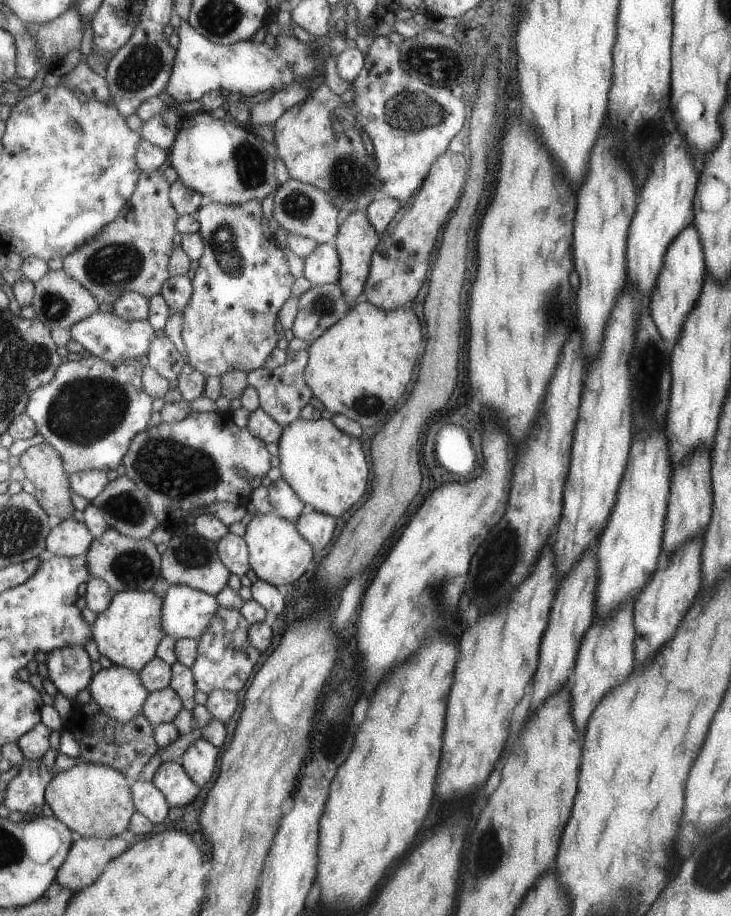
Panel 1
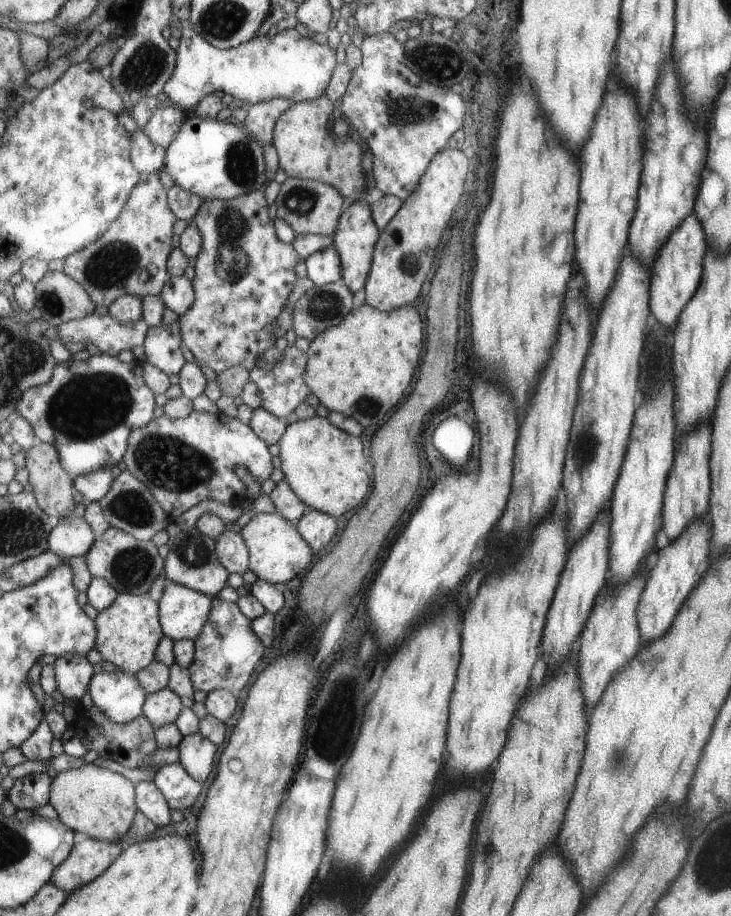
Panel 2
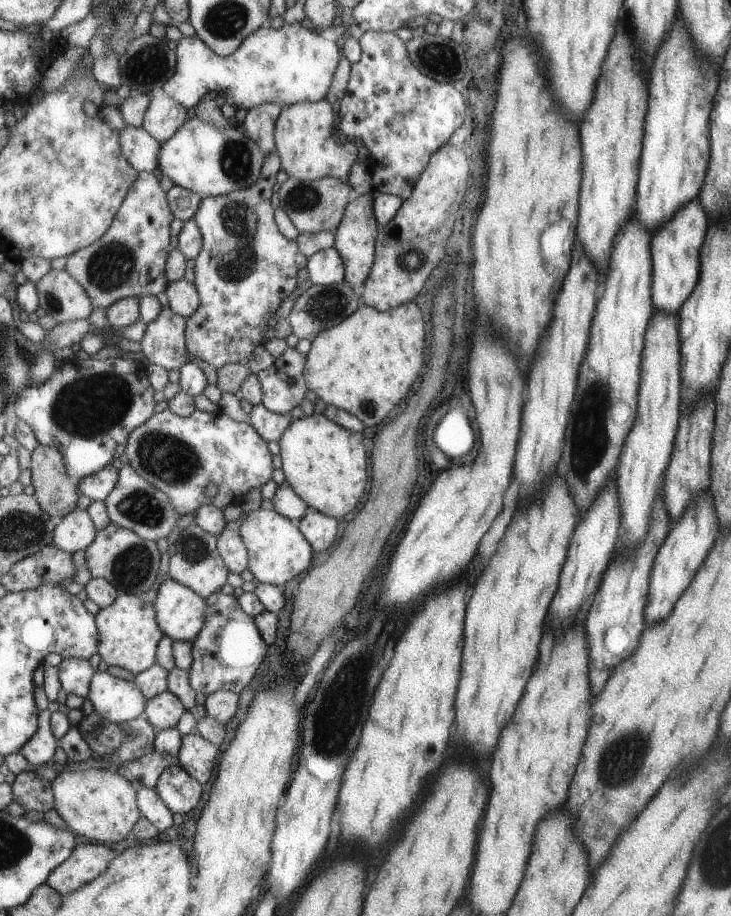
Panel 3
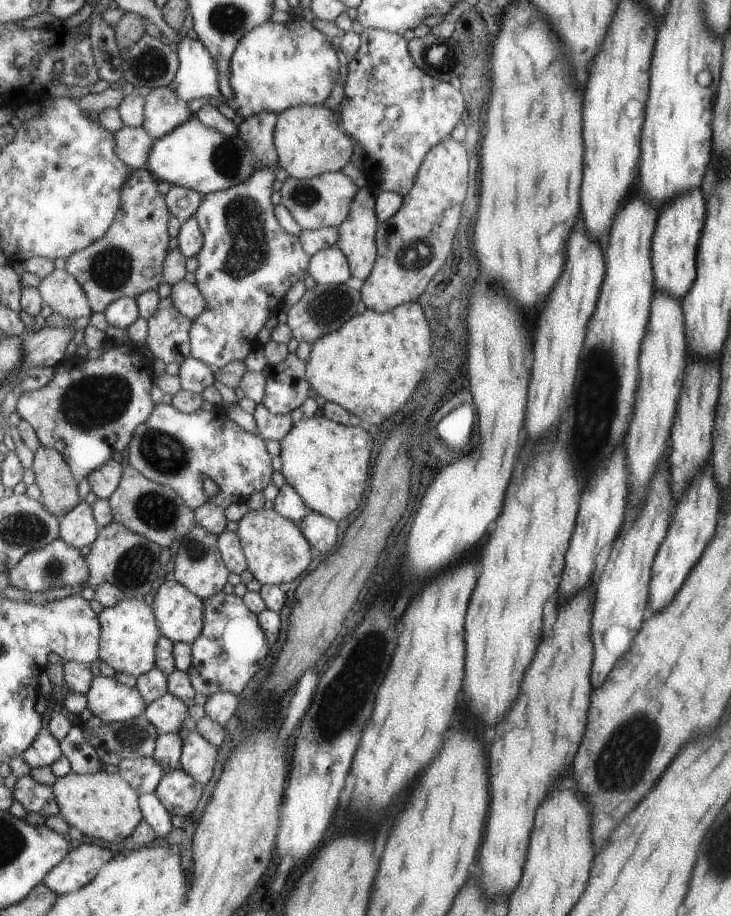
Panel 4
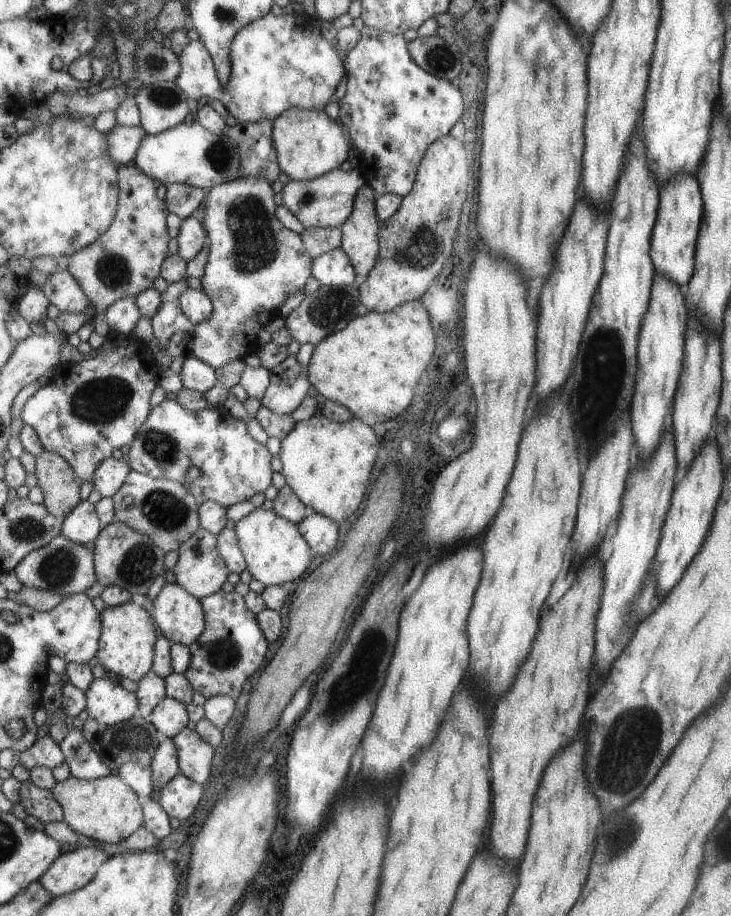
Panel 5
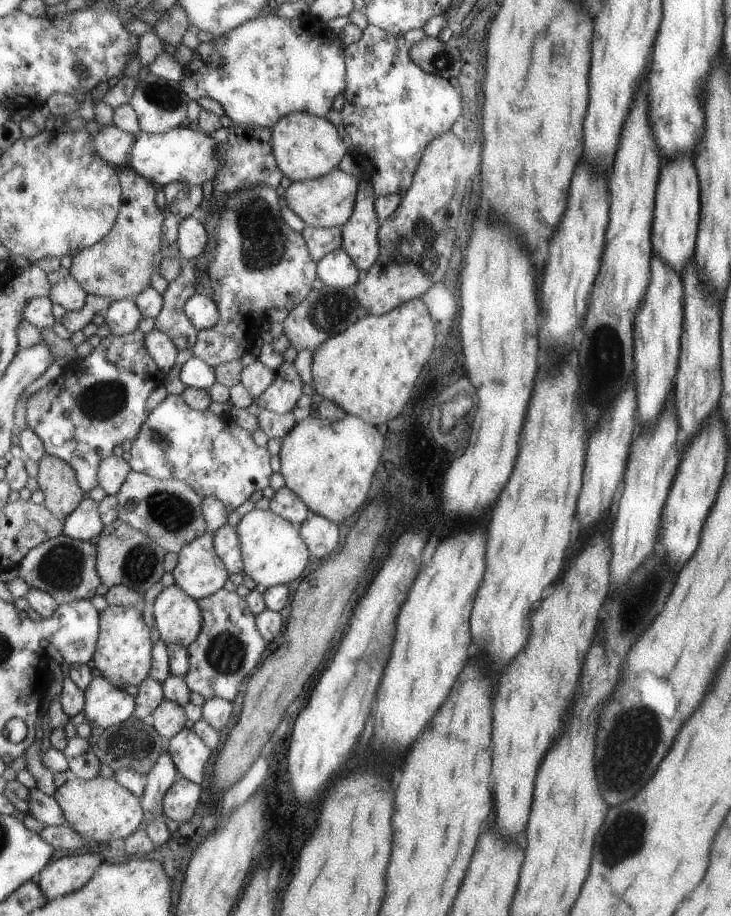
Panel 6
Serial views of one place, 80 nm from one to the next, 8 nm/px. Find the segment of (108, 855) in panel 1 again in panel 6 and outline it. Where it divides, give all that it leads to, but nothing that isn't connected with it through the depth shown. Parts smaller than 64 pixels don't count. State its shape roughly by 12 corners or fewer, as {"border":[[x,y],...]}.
{"border":[[82,851],[51,861],[37,876],[49,900],[81,890],[101,856]]}

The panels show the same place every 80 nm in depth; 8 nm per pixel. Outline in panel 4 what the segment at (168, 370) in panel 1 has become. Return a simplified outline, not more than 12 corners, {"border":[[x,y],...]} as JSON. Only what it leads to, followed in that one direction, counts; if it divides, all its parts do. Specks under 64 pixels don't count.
{"border":[[161,299],[148,321],[144,348],[152,357],[182,365],[192,356],[194,322]]}

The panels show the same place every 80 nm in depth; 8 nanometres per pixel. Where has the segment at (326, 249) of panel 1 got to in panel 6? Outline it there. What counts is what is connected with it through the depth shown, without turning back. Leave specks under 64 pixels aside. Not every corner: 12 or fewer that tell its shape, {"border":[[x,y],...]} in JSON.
{"border":[[339,248],[317,262],[324,285],[346,289],[358,281],[359,270]]}

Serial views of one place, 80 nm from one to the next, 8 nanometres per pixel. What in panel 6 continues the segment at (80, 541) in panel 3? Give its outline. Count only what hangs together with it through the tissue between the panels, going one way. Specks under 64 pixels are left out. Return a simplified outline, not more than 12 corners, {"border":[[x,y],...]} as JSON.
{"border":[[83,499],[64,520],[64,533],[80,541],[99,536],[100,502]]}

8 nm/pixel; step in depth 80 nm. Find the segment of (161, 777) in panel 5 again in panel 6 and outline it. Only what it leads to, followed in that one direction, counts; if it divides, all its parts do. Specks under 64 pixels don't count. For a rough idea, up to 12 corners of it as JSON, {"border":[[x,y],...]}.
{"border":[[165,751],[147,774],[140,798],[145,818],[139,830],[147,830],[165,816],[164,798],[181,777]]}

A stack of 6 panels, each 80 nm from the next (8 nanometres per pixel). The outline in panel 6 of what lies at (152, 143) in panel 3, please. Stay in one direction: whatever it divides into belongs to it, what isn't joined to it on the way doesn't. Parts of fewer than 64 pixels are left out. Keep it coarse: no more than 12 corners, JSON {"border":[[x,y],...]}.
{"border":[[112,122],[94,134],[94,149],[116,168],[129,165],[139,134]]}

